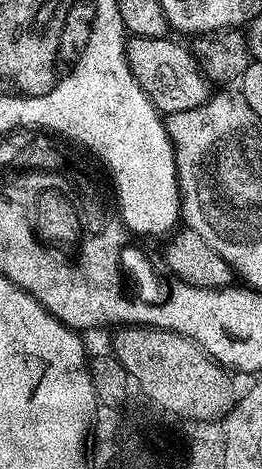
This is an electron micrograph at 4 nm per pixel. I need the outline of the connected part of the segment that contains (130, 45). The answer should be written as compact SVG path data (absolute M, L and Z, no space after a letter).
M129 36L125 45L125 57L129 63L131 74L139 82L139 86L147 94L147 98L162 114L172 114L189 110L205 103L211 95L210 85L201 73L192 51L165 36L159 38L143 38Z

